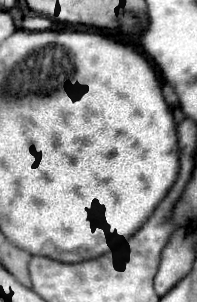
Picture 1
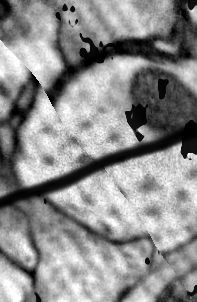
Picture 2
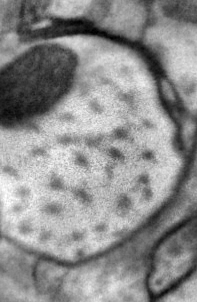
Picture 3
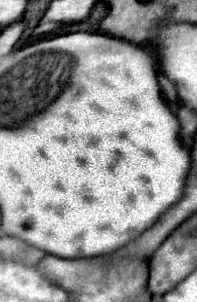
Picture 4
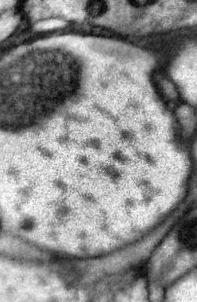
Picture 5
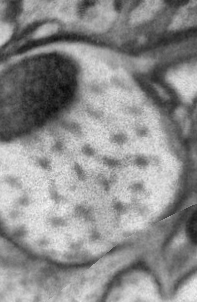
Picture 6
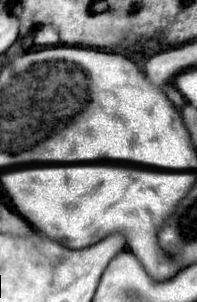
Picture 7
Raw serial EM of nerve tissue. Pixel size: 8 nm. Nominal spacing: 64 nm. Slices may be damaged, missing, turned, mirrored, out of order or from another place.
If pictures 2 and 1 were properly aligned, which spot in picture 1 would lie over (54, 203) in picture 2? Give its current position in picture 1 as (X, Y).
(133, 231)

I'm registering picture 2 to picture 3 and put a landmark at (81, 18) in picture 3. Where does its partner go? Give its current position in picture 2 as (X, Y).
(123, 37)

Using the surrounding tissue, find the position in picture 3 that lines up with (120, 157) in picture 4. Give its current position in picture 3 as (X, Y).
(119, 158)

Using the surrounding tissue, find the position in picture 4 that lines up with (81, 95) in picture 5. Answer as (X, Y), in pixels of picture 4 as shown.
(80, 94)

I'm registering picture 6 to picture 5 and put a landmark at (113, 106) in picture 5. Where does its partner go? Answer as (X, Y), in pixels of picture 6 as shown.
(103, 110)

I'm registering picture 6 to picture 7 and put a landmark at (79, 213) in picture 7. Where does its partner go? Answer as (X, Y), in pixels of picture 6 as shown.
(68, 231)

